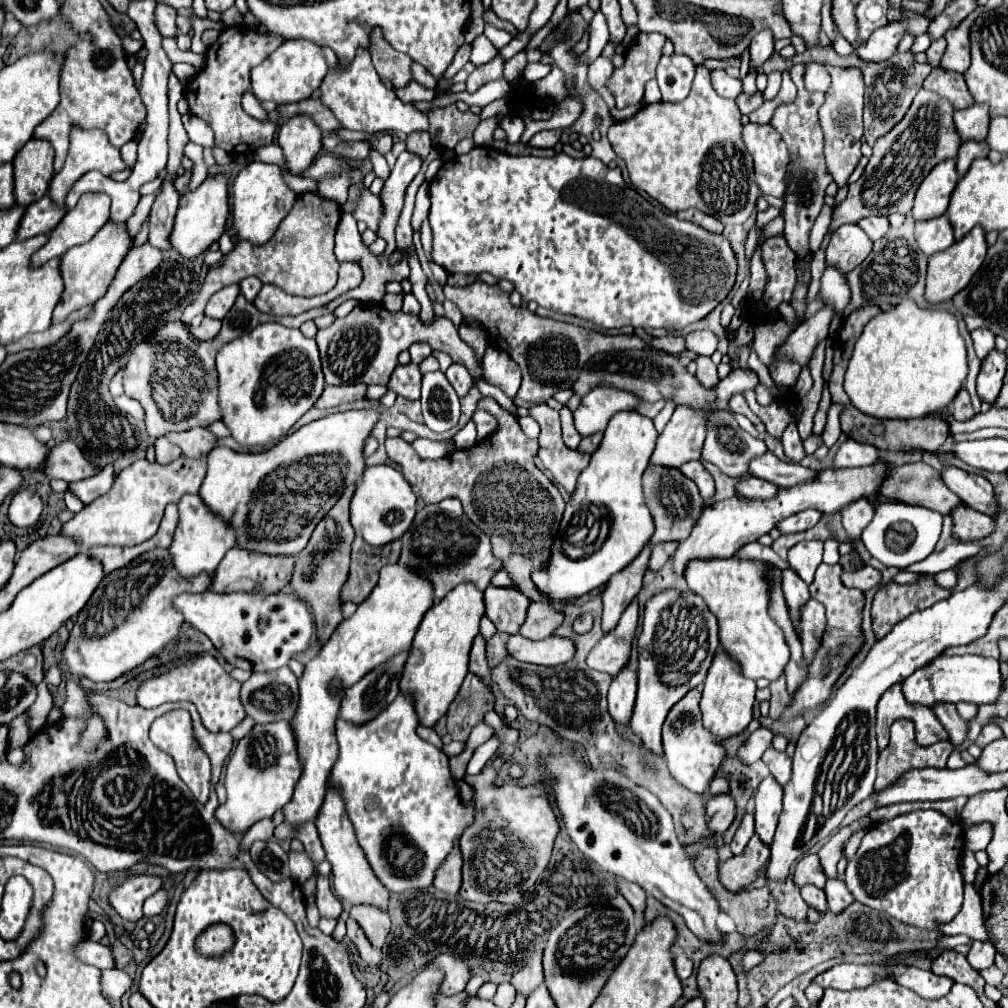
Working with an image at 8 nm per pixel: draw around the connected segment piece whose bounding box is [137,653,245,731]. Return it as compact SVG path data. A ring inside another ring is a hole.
M197 655L190 659L179 659L165 665L167 671L156 673L151 681L139 687L137 703L141 707L157 707L166 702L190 701L197 707L203 725L209 731L231 731L243 717L243 705L239 701L241 683L231 679L229 673L217 663L213 655Z

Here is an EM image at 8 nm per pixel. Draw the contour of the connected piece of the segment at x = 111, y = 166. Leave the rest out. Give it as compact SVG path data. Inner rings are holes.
M73 127L71 129L71 135L69 135L69 141L71 141L71 147L69 147L69 155L67 155L67 161L63 165L63 169L59 173L53 175L51 183L49 183L49 197L51 201L65 209L65 197L69 193L69 189L73 187L73 183L77 181L77 177L81 177L83 173L95 169L103 175L111 175L115 171L121 171L121 169L127 169L127 165L121 161L121 155L119 155L119 149L109 145L109 139L99 131L99 129L79 129L79 127Z

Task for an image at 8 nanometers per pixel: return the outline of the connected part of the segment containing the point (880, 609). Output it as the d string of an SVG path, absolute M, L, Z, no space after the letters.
M929 575L921 577L917 583L911 585L883 585L873 599L873 631L877 633L877 637L885 637L893 629L893 625L897 625L897 621L949 595L951 591L939 587Z

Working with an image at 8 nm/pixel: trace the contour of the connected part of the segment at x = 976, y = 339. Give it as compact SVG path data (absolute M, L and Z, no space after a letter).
M975 329L971 337L973 337L973 347L979 359L987 357L987 353L995 347L995 335L989 329Z

